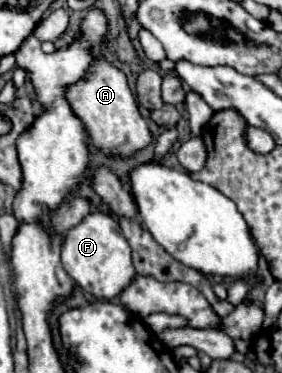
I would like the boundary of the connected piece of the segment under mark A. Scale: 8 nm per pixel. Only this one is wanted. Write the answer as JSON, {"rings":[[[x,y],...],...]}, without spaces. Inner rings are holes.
{"rings":[[[96,58],[94,66],[86,74],[80,84],[68,88],[68,100],[80,120],[86,124],[86,130],[94,142],[94,146],[108,158],[130,158],[136,152],[144,150],[150,142],[150,130],[142,114],[138,112],[138,104],[128,88],[124,72],[114,68],[104,58]]]}

